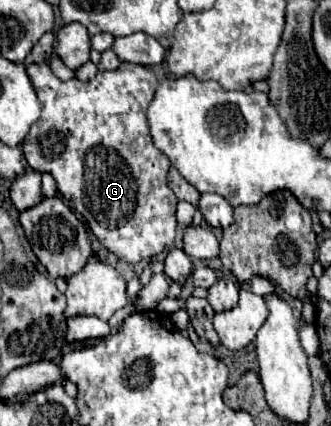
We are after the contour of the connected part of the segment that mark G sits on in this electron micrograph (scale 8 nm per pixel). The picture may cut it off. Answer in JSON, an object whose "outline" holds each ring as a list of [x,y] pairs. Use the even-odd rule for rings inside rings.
{"outline":[[[31,63],[25,69],[41,101],[41,117],[31,125],[31,131],[21,145],[29,167],[41,175],[53,175],[59,195],[87,219],[93,235],[123,263],[135,265],[173,245],[177,199],[167,187],[167,171],[171,163],[153,145],[145,117],[147,105],[157,89],[157,79],[151,69],[123,63],[115,71],[99,71],[89,83],[81,83],[79,79],[61,81],[53,75],[47,63]]]}

